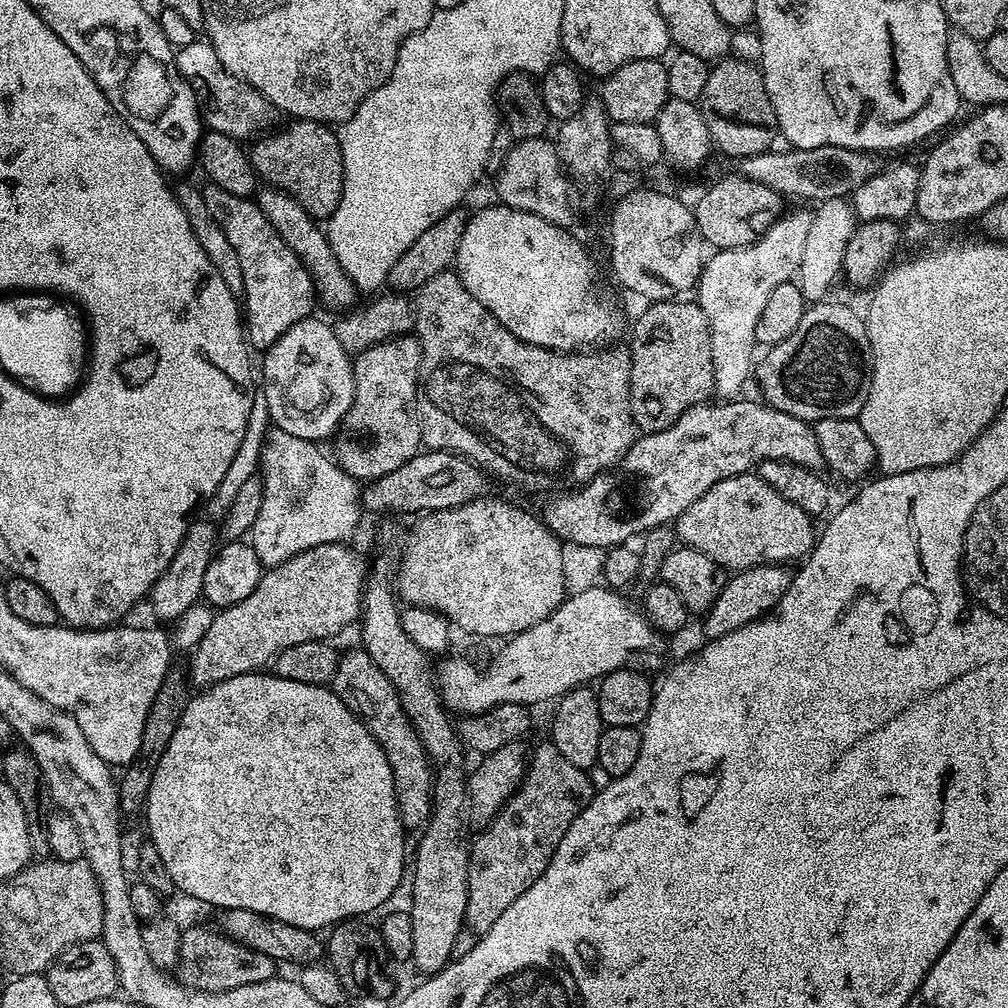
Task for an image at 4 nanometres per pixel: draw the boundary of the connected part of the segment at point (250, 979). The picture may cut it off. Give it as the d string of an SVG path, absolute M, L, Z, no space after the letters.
M203 926L185 927L180 938L180 963L174 972L185 988L194 992L229 992L238 986L254 986L254 982L266 982L277 975L277 961L258 950L248 948L237 940L225 936L215 927L202 928Z

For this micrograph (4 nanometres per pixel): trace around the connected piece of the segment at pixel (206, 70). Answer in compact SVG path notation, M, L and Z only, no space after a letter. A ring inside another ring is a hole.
M197 38L190 45L179 48L176 52L176 68L191 84L197 97L203 98L202 116L211 131L248 142L267 133L277 123L275 120L278 110L257 88L250 86L239 76L230 74L230 70L222 66L214 46L208 43L207 39ZM207 92L208 97L205 98Z

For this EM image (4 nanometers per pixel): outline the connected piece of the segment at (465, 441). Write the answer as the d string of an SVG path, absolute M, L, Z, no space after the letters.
M455 271L439 272L434 278L430 278L430 282L426 282L426 286L422 286L420 291L414 296L414 313L416 322L414 325L414 335L417 342L420 343L422 354L422 362L420 363L420 382L418 385L418 415L420 417L420 439L423 447L428 450L438 452L453 452L459 456L464 456L472 461L480 468L484 469L485 473L491 474L493 477L501 476L504 480L509 480L512 484L517 484L520 488L533 488L534 491L540 492L543 488L552 488L555 484L564 484L560 486L583 486L588 481L593 480L600 472L607 472L615 469L623 460L625 454L630 450L632 441L638 435L638 429L632 422L632 407L630 406L630 398L628 397L628 383L630 382L630 366L632 365L632 353L627 347L616 348L620 346L604 346L599 350L577 350L574 352L558 352L551 348L539 348L533 344L522 342L514 334L510 334L510 330L506 330L506 326L502 326L502 322L498 322L498 318L494 318L494 314L490 314L490 310L486 310L486 306L482 306L482 302L478 302L478 298L474 298L474 294L470 294L470 290L466 290L466 286L462 286L459 276Z

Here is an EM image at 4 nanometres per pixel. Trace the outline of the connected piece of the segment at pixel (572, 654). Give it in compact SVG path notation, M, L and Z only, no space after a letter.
M608 586L573 591L545 620L511 637L481 672L464 656L444 658L449 660L438 664L438 687L445 708L453 713L475 714L500 704L533 706L539 700L556 702L574 688L617 672L631 661L631 656L658 647L661 637L643 611L631 608L620 596L619 591Z

